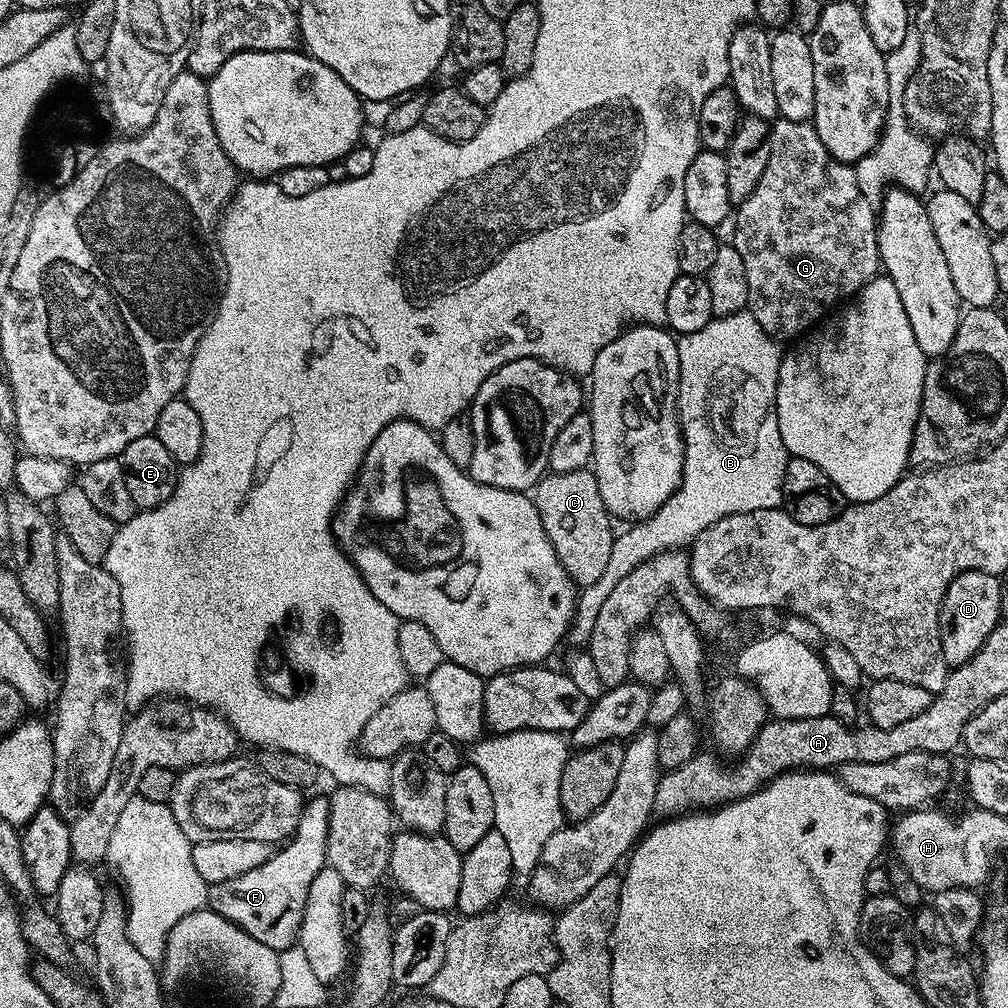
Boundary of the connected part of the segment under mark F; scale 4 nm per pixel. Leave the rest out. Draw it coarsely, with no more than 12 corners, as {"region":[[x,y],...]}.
{"region":[[327,795],[262,866],[207,907],[278,953],[295,945],[328,859]]}

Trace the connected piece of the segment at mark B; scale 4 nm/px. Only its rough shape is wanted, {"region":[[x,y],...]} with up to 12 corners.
{"region":[[752,312],[678,339],[678,490],[613,537],[572,628],[631,570],[783,505],[783,351]]}

